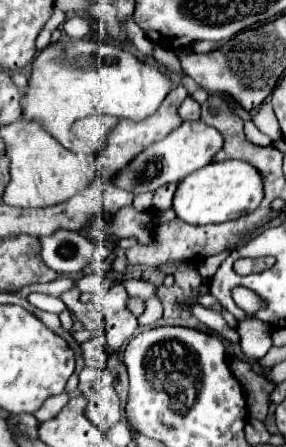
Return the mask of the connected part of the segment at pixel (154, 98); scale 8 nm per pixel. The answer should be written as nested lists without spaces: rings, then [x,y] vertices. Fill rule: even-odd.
[[[76,40],[76,42],[56,42],[44,48],[38,58],[32,64],[32,76],[30,86],[22,100],[24,116],[30,120],[40,120],[50,134],[68,150],[72,150],[72,124],[80,118],[92,116],[92,114],[108,114],[116,118],[128,118],[128,120],[144,120],[166,98],[166,94],[172,90],[170,76],[160,72],[152,64],[144,64],[134,54],[120,46],[112,44],[98,44],[94,40]]]

